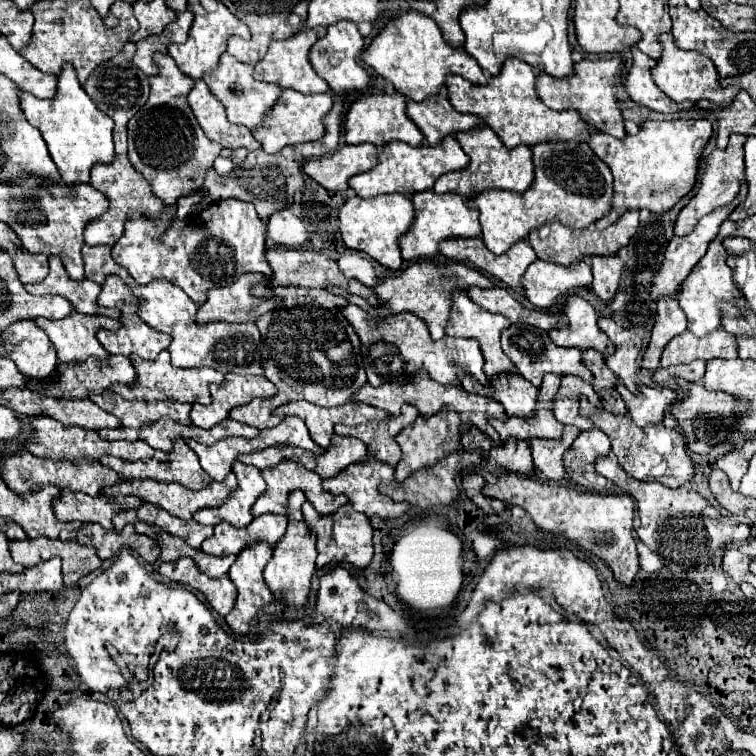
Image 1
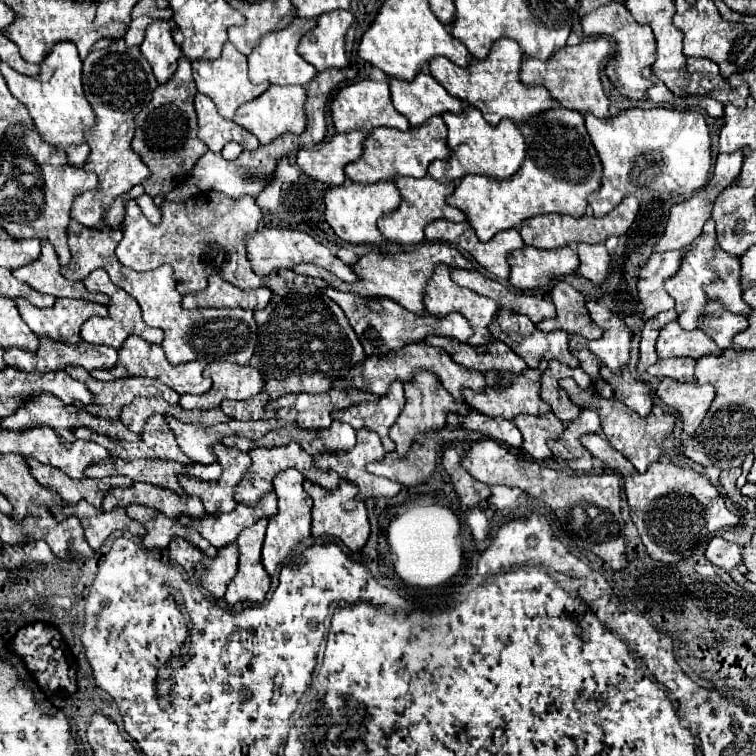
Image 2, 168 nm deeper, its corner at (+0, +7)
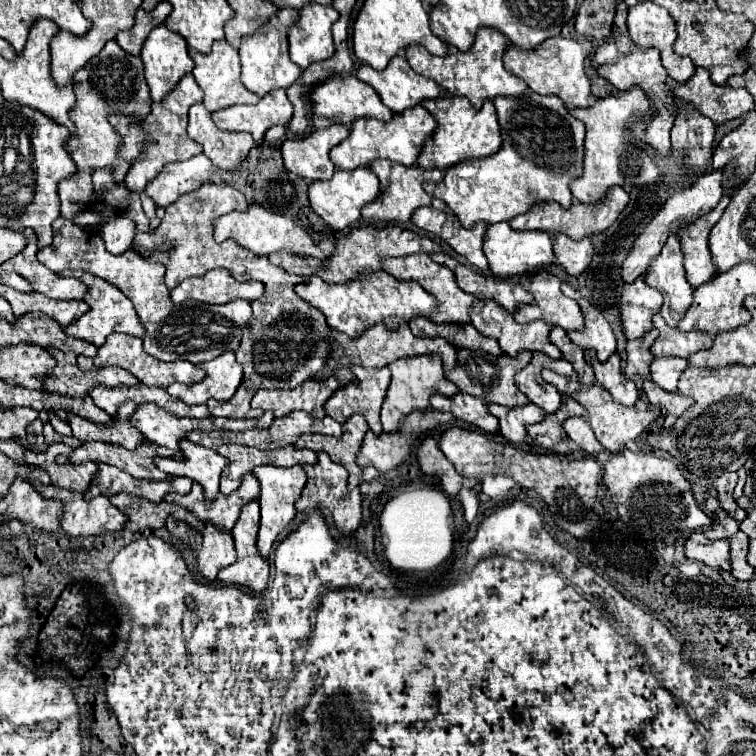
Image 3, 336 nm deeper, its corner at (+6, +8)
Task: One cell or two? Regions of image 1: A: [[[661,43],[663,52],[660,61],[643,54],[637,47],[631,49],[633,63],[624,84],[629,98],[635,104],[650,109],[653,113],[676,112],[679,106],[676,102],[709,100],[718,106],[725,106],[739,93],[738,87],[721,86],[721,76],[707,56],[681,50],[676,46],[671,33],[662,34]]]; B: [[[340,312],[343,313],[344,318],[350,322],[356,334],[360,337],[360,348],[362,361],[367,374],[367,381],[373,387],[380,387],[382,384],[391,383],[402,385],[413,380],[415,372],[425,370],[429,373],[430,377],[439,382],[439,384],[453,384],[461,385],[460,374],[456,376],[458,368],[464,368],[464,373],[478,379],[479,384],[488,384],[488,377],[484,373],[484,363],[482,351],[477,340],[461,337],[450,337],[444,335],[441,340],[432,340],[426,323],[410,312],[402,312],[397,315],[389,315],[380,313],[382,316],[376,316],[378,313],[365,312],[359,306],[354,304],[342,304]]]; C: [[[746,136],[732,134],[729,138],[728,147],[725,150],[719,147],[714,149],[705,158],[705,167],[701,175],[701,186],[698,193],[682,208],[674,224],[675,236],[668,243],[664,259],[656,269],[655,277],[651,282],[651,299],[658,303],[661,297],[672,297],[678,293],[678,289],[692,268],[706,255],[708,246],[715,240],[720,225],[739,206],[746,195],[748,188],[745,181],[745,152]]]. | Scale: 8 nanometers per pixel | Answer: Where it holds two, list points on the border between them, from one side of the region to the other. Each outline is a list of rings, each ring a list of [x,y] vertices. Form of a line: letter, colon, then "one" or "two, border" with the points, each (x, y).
A: two, border (657, 61), (652, 68), (651, 80), (664, 94), (668, 95), (675, 102)
B: one
C: two, border (743, 183), (729, 204), (726, 203), (718, 206), (704, 215), (686, 235), (675, 236)

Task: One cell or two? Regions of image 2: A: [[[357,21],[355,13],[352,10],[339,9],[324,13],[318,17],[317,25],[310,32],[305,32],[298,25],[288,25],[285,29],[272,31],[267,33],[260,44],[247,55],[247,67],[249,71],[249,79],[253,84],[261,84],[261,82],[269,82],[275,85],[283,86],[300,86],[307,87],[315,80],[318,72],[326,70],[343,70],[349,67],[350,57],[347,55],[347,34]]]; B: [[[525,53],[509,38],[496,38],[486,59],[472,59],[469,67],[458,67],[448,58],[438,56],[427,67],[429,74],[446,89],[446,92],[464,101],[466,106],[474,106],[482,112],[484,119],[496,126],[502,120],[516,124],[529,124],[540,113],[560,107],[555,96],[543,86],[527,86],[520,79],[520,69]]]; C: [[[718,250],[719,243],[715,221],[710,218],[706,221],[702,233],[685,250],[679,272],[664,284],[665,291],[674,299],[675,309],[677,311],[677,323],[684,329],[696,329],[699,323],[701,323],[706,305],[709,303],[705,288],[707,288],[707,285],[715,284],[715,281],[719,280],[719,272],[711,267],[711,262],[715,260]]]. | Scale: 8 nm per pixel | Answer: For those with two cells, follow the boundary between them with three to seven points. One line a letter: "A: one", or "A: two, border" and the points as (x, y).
A: two, border (305, 32), (299, 40), (296, 50), (319, 71)
B: one
C: one

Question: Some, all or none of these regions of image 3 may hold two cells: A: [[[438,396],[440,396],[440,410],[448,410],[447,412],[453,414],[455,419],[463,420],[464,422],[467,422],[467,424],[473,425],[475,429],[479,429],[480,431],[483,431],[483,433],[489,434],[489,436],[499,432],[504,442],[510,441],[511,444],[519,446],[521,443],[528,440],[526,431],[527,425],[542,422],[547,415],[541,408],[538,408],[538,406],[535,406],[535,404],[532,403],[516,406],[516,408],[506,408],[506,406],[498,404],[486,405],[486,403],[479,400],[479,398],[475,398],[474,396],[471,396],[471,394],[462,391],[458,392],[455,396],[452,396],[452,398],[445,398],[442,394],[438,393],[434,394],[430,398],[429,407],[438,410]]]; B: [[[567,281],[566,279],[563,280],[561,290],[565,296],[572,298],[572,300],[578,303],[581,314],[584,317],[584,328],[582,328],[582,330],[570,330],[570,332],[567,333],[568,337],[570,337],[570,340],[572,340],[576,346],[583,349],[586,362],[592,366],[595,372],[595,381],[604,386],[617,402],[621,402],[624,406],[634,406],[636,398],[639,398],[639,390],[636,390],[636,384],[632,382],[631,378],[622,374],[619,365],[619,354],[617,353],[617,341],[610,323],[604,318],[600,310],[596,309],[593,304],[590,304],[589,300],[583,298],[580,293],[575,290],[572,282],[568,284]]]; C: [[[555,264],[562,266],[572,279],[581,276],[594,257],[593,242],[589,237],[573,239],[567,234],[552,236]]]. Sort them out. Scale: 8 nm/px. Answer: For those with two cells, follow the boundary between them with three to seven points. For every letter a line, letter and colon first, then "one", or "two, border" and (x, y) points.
A: two, border (487, 405), (487, 409), (497, 420), (498, 431)
B: two, border (583, 349), (591, 347), (600, 361), (616, 353)
C: one

